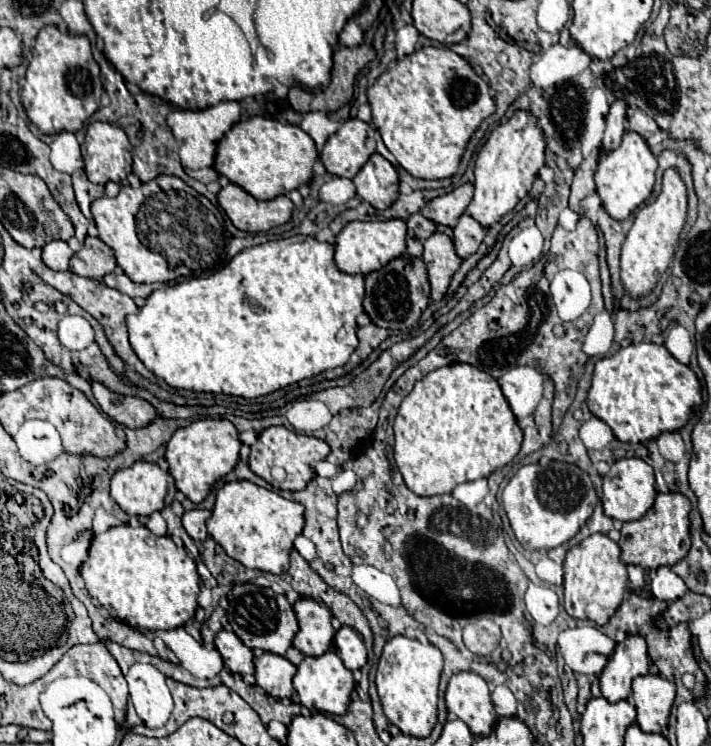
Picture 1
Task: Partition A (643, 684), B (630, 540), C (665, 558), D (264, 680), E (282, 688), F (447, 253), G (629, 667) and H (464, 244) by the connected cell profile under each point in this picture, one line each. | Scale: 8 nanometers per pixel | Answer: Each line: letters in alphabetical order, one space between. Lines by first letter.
A
B C
D E
F
G
H

